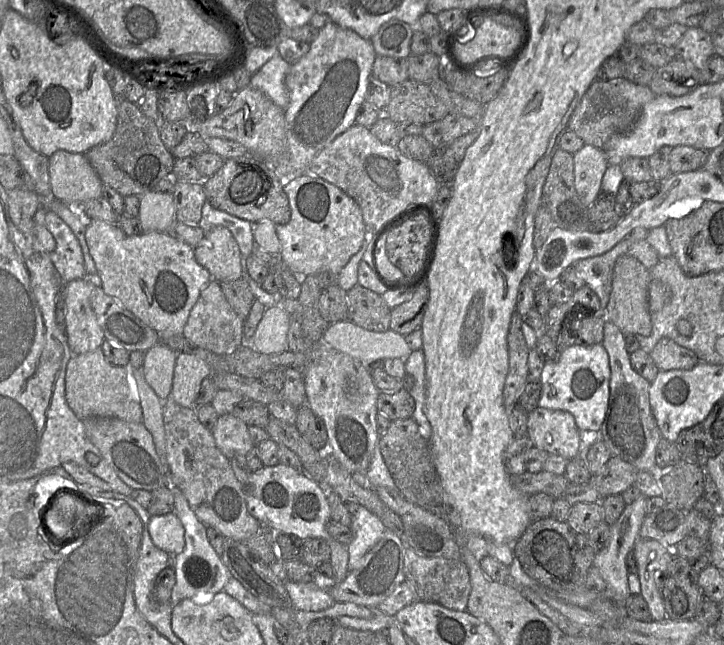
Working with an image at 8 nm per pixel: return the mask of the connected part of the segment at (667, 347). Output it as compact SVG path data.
M668 338L659 340L649 356L658 371L690 370L698 362L693 352L679 346Z

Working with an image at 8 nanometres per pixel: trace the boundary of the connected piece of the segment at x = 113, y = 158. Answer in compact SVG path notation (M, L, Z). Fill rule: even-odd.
M118 98L117 125L112 138L85 153L104 186L118 192L122 197L141 196L153 191L163 178L172 178L175 162L170 149L160 137L160 121L148 117L139 104L126 98Z

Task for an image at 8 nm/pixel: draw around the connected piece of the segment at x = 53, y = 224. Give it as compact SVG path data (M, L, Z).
M41 207L37 212L39 219L53 235L56 247L50 252L51 261L56 268L63 284L75 279L86 277L84 259L80 244L69 228L52 211L46 211Z

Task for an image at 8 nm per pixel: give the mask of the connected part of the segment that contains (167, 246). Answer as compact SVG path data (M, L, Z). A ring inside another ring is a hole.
M86 220L85 240L95 263L98 285L144 324L154 329L160 340L183 334L190 311L201 290L212 280L210 273L197 263L194 248L163 232L144 232L128 236L116 224Z

